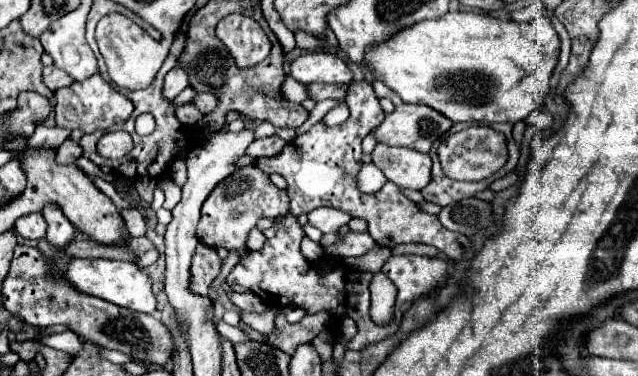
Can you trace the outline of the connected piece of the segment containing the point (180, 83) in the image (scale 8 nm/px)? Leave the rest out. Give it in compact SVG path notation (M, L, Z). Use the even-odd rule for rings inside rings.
M175 66L167 76L165 76L165 86L163 86L163 98L173 100L181 90L185 90L189 86L187 80L187 72L179 66Z

